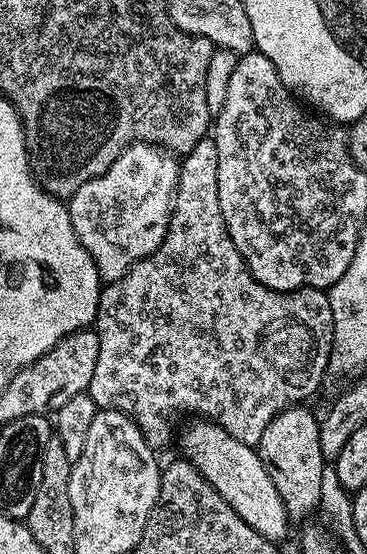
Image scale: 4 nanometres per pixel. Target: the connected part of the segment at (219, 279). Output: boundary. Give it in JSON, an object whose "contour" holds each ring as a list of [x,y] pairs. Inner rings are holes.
{"contour":[[[206,136],[203,140],[199,140],[199,144],[195,144],[195,148],[191,148],[191,152],[180,159],[177,172],[177,191],[173,193],[173,211],[169,214],[169,227],[163,236],[163,244],[159,244],[159,248],[155,248],[155,252],[151,256],[147,256],[143,260],[135,263],[122,278],[108,283],[108,285],[102,289],[101,295],[99,296],[99,304],[97,305],[95,329],[99,336],[99,360],[95,364],[95,376],[91,376],[91,384],[89,385],[87,393],[91,396],[91,400],[95,400],[95,404],[100,409],[118,410],[126,414],[143,432],[147,444],[154,448],[165,446],[172,440],[173,436],[175,438],[175,430],[173,434],[173,413],[175,413],[176,410],[186,410],[187,413],[193,414],[189,416],[196,416],[201,420],[208,419],[208,421],[215,423],[217,426],[223,427],[231,436],[235,436],[235,440],[239,440],[243,444],[255,448],[263,436],[263,428],[267,428],[267,424],[271,424],[271,420],[277,413],[284,407],[304,399],[301,397],[304,396],[305,389],[312,384],[313,378],[319,377],[325,370],[325,362],[321,359],[321,350],[329,352],[332,351],[333,348],[333,317],[331,316],[331,304],[329,303],[328,293],[324,290],[313,290],[309,286],[303,286],[299,290],[272,290],[271,288],[267,288],[263,284],[259,284],[259,280],[255,280],[255,276],[247,268],[243,256],[235,248],[235,244],[227,232],[227,224],[223,220],[223,212],[219,212],[219,148],[213,143],[212,137],[209,136]]]}

